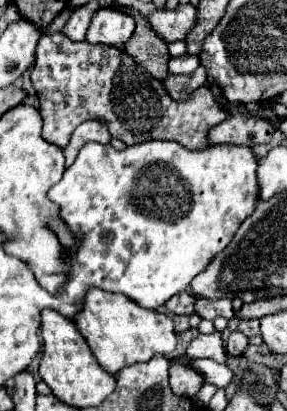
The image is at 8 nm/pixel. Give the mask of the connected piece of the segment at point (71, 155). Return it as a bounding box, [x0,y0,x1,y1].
[63,120,111,166]

